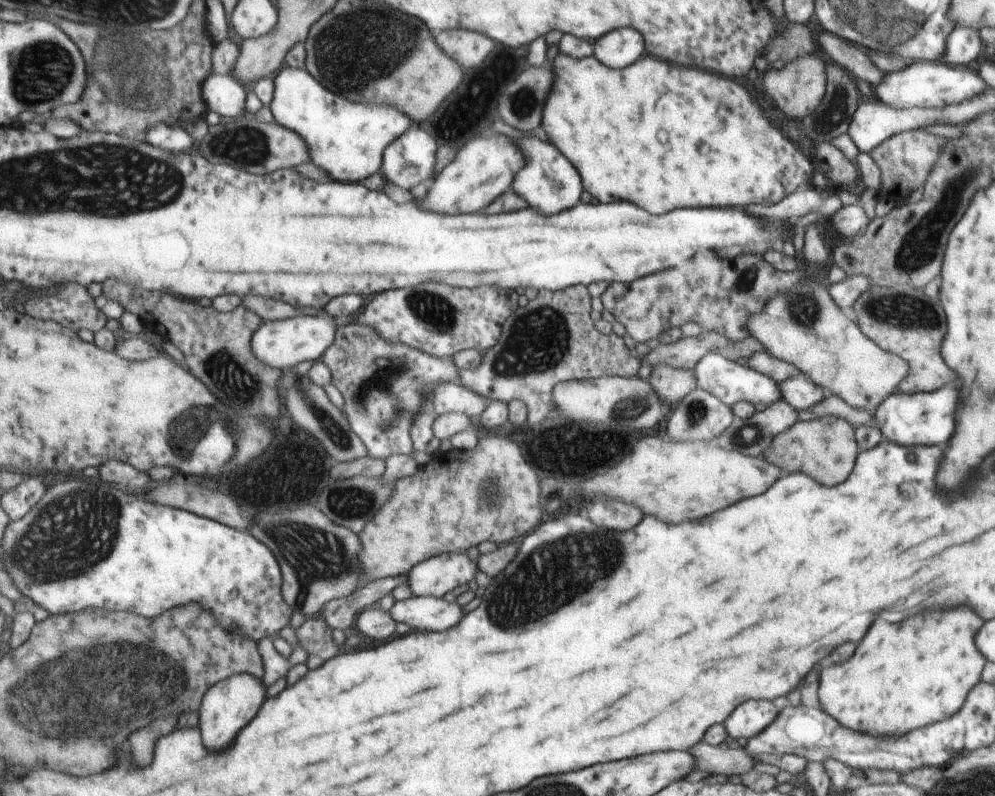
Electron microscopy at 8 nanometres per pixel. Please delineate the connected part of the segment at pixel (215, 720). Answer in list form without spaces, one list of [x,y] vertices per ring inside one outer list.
[[[251,673],[234,674],[218,682],[203,696],[201,704],[201,728],[205,736],[205,744],[213,750],[225,750],[241,728],[245,728],[261,710],[267,698],[267,686],[263,680]]]

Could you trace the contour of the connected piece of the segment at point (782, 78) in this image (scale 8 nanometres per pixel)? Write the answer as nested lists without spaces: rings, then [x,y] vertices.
[[[821,55],[798,56],[787,61],[781,69],[767,67],[761,78],[761,86],[765,94],[775,102],[775,106],[784,115],[800,119],[805,115],[812,114],[812,110],[824,96],[824,90],[828,87],[826,68],[828,62]]]

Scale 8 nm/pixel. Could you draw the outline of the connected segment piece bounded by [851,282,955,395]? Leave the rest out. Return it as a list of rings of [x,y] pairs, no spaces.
[[[899,282],[886,287],[869,284],[851,307],[863,336],[882,351],[901,357],[908,364],[907,376],[900,380],[893,393],[930,393],[949,382],[955,382],[955,374],[940,355],[940,342],[945,334],[945,315],[937,298],[927,297],[922,290]]]

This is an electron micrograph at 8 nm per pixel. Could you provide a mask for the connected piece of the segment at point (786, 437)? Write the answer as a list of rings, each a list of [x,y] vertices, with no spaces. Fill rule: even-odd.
[[[822,416],[808,421],[795,421],[783,432],[773,435],[760,456],[780,470],[782,474],[801,473],[813,476],[813,480],[835,486],[843,482],[855,468],[857,444],[853,440],[853,428],[838,416]]]

